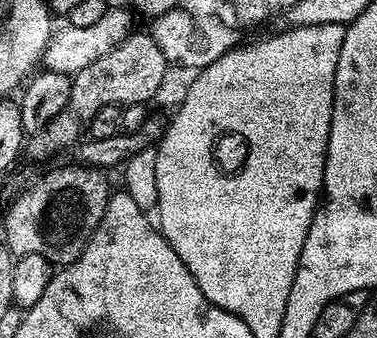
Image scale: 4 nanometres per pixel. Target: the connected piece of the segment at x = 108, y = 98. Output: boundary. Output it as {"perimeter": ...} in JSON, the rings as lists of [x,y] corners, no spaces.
{"perimeter":[[[150,33],[130,34],[119,47],[112,49],[112,53],[104,53],[100,61],[92,61],[88,69],[80,69],[80,73],[72,76],[68,103],[60,114],[52,117],[52,121],[48,121],[46,127],[31,138],[34,139],[31,143],[29,140],[25,144],[25,154],[34,159],[46,159],[65,147],[73,148],[83,138],[81,135],[89,128],[92,117],[96,117],[97,111],[104,109],[104,105],[131,107],[133,103],[149,104],[149,99],[161,89],[166,79],[166,69],[168,62]]]}

